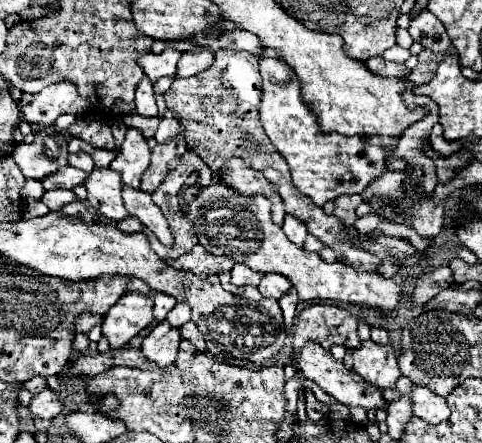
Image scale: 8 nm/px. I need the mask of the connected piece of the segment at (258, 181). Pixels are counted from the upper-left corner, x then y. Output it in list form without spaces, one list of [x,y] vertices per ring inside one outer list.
[[[243,159],[227,161],[219,171],[219,181],[223,185],[227,185],[229,189],[235,189],[239,195],[263,195],[263,197],[267,197],[273,203],[273,207],[271,207],[273,223],[283,225],[285,209],[283,209],[283,199],[279,197],[275,185],[271,185],[263,177],[263,173],[247,167],[243,163]]]

